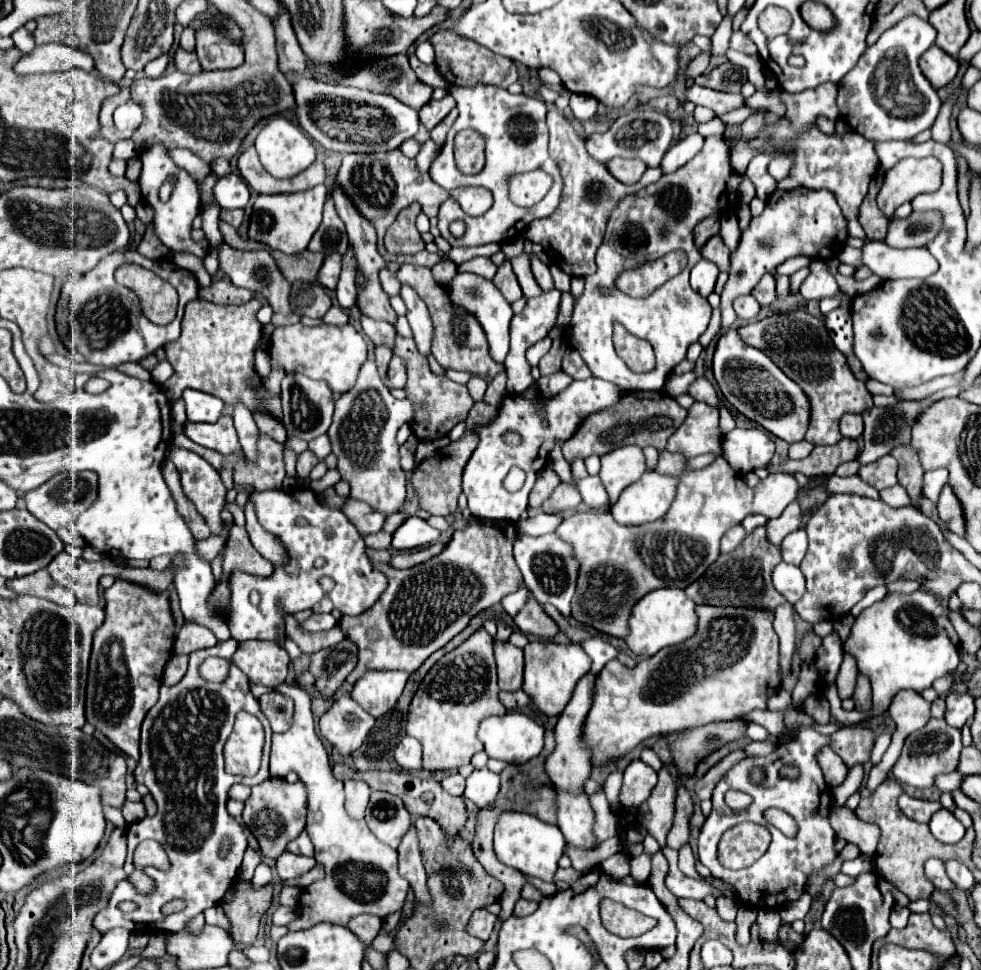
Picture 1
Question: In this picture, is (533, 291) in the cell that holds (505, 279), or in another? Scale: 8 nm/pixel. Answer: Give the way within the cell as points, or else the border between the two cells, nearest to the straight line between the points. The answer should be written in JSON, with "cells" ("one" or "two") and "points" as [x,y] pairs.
{"cells":"two","points":[[509,258],[513,268],[513,273],[515,273],[515,275],[517,276],[517,281],[519,281],[519,285],[521,285],[522,296]]}

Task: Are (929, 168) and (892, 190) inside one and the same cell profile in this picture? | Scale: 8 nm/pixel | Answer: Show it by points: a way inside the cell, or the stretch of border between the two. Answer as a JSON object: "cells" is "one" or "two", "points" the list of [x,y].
{"cells":"one","points":[[911,180]]}

